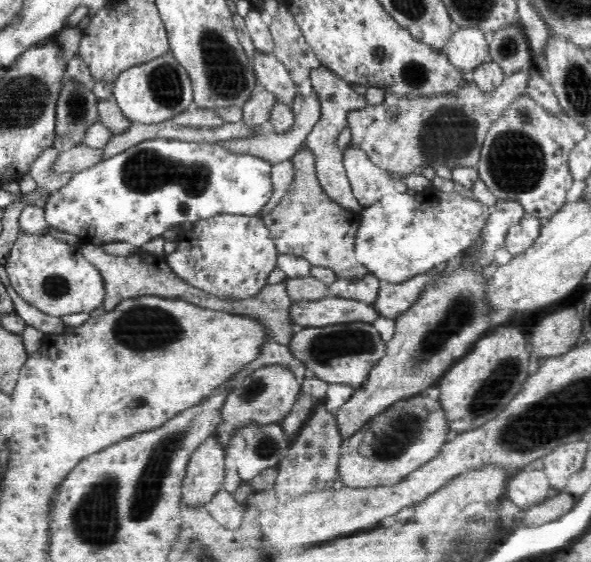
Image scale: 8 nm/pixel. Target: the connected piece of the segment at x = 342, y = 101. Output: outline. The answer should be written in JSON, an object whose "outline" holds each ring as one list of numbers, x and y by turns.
{"outline":[[322,65,310,71,309,79,312,82,312,90,316,92,318,102,320,102,320,119,310,129,303,147,307,147,311,155,315,157,316,176,320,180,320,187,324,188,326,197,334,200,334,202,347,210,354,210,360,213,364,207,360,205,360,202,354,196,352,186,343,166,344,150,340,150,336,146,336,139,338,139,338,135,342,133,342,129,347,125,346,117,348,117,348,113,368,107,368,100,351,88,351,84,340,79,334,72,327,70]]}

